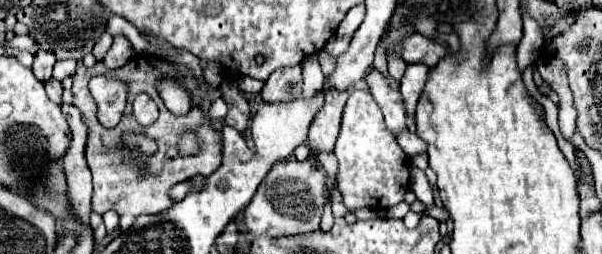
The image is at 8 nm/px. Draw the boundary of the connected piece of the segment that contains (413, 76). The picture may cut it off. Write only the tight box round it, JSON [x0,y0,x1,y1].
[401,64,429,132]

